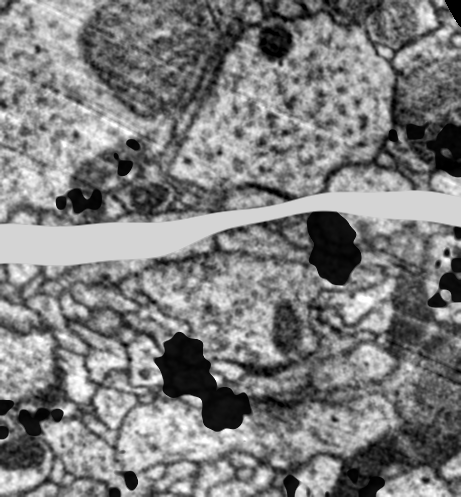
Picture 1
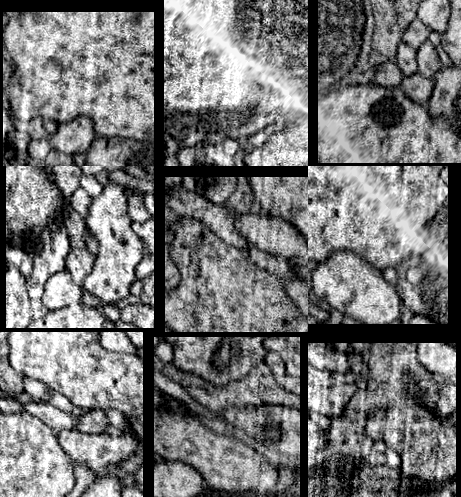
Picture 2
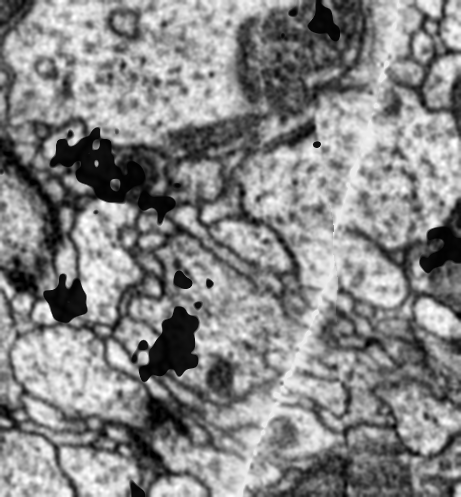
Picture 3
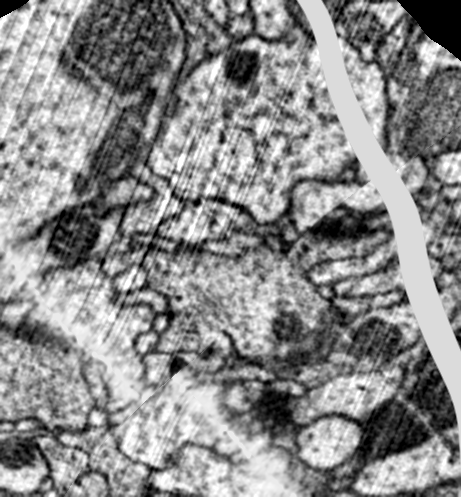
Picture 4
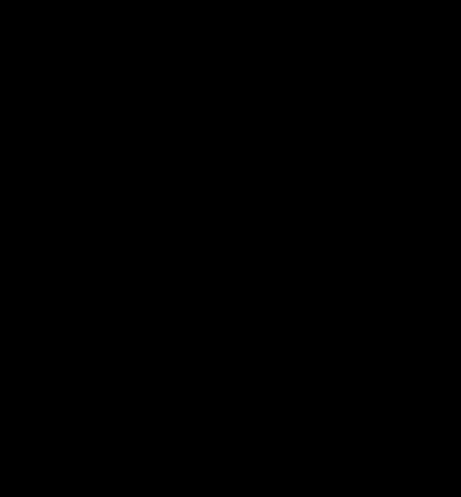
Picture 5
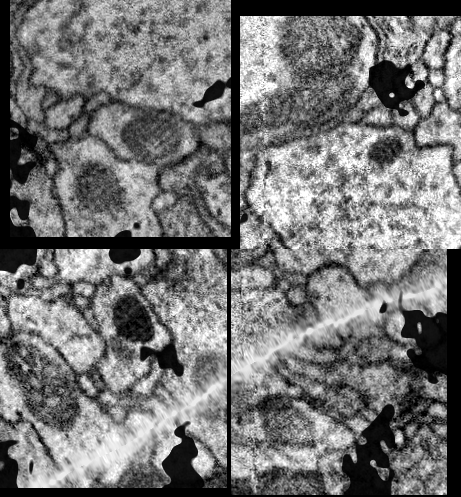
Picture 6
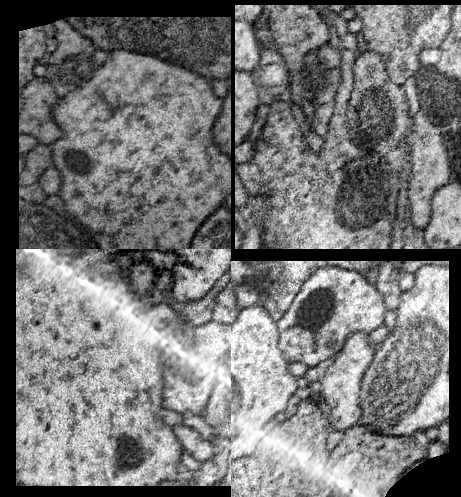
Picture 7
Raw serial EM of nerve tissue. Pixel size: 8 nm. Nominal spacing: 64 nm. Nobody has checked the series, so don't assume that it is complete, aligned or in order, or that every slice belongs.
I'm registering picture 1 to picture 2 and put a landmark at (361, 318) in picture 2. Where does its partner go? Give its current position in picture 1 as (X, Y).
(387, 237)

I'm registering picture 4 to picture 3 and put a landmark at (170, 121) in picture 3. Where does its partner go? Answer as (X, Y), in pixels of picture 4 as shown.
(59, 181)

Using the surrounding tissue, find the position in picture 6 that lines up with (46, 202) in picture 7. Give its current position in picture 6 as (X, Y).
(360, 107)

